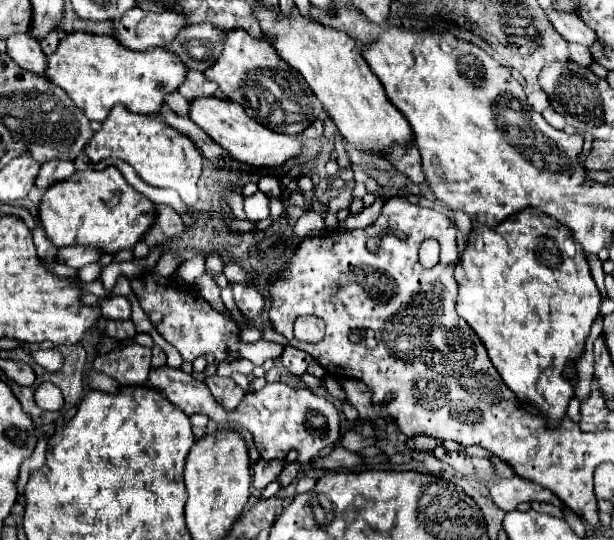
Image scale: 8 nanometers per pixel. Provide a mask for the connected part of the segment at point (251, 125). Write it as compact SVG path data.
M215 94L197 96L195 100L189 100L189 118L199 128L203 128L233 158L237 158L239 162L253 164L257 168L281 168L281 164L285 164L289 158L297 158L303 148L301 140L297 140L295 136L285 136L269 130L267 126L249 118L239 104L231 100L223 100Z

